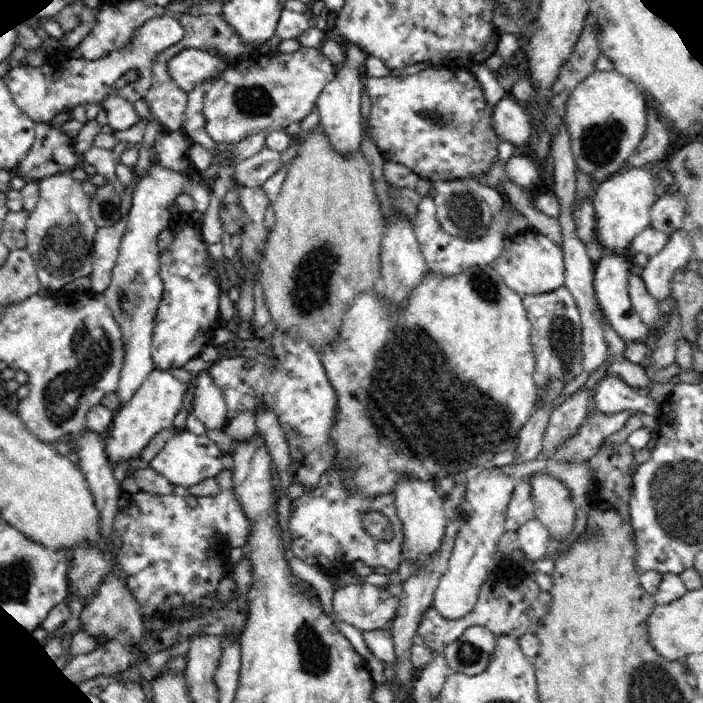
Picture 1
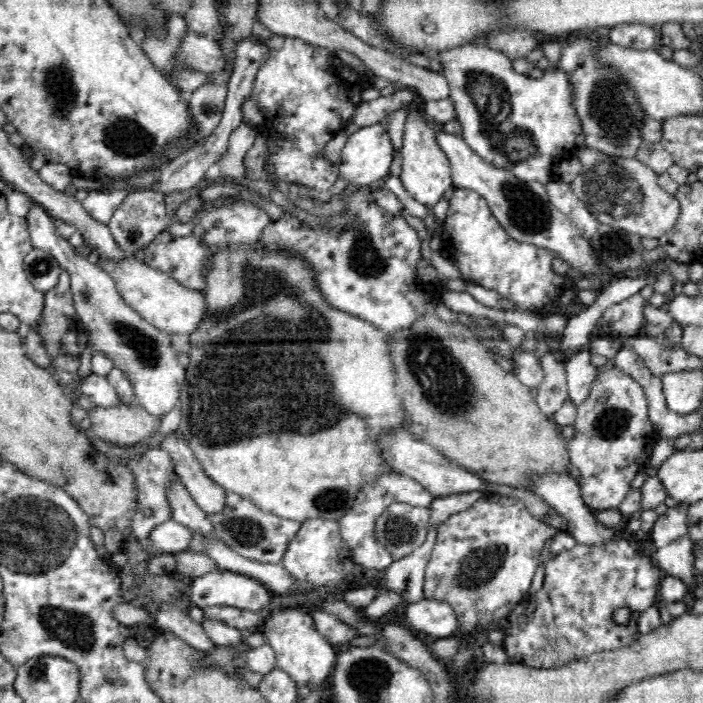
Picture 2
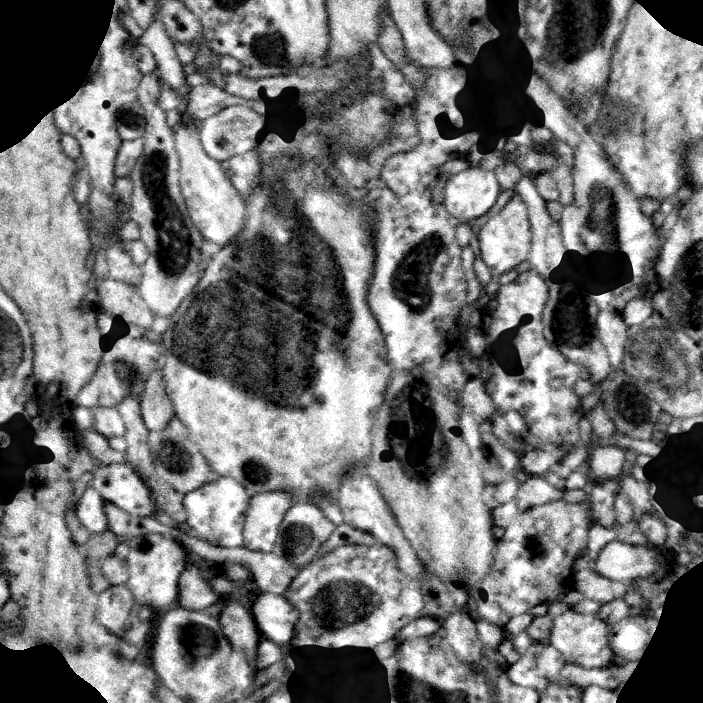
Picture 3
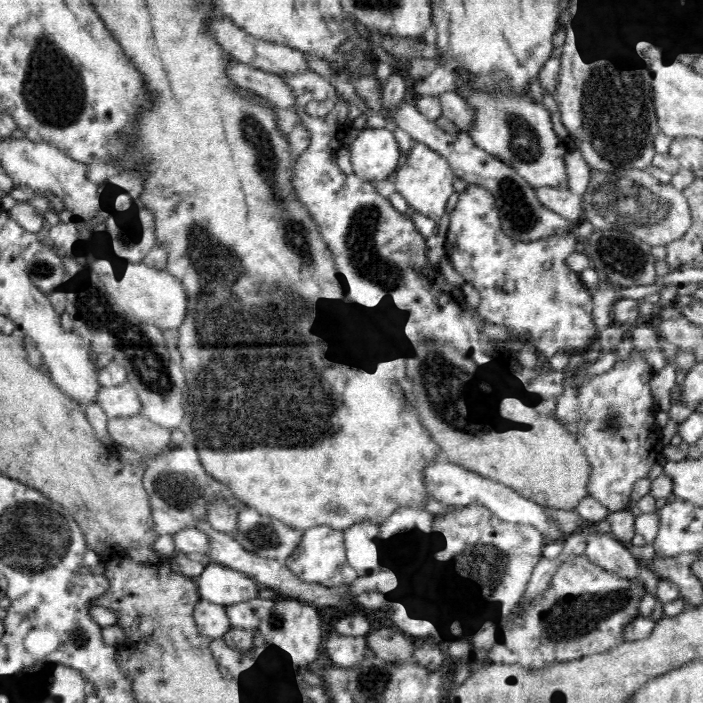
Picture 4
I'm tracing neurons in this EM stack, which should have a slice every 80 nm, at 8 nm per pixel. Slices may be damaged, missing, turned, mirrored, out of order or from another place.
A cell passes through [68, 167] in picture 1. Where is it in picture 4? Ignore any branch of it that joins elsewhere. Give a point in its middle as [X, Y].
[698, 249]

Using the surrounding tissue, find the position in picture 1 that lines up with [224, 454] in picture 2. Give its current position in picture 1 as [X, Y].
[510, 393]

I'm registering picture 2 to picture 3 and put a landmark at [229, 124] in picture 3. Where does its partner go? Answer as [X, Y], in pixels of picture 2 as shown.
[129, 221]

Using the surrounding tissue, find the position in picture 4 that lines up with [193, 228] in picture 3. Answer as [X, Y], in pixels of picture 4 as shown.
[152, 329]

